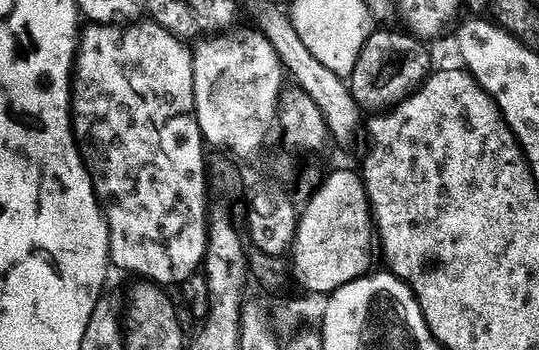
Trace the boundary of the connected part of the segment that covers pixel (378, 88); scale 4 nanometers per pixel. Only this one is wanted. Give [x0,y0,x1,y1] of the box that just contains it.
[347,28,432,114]

